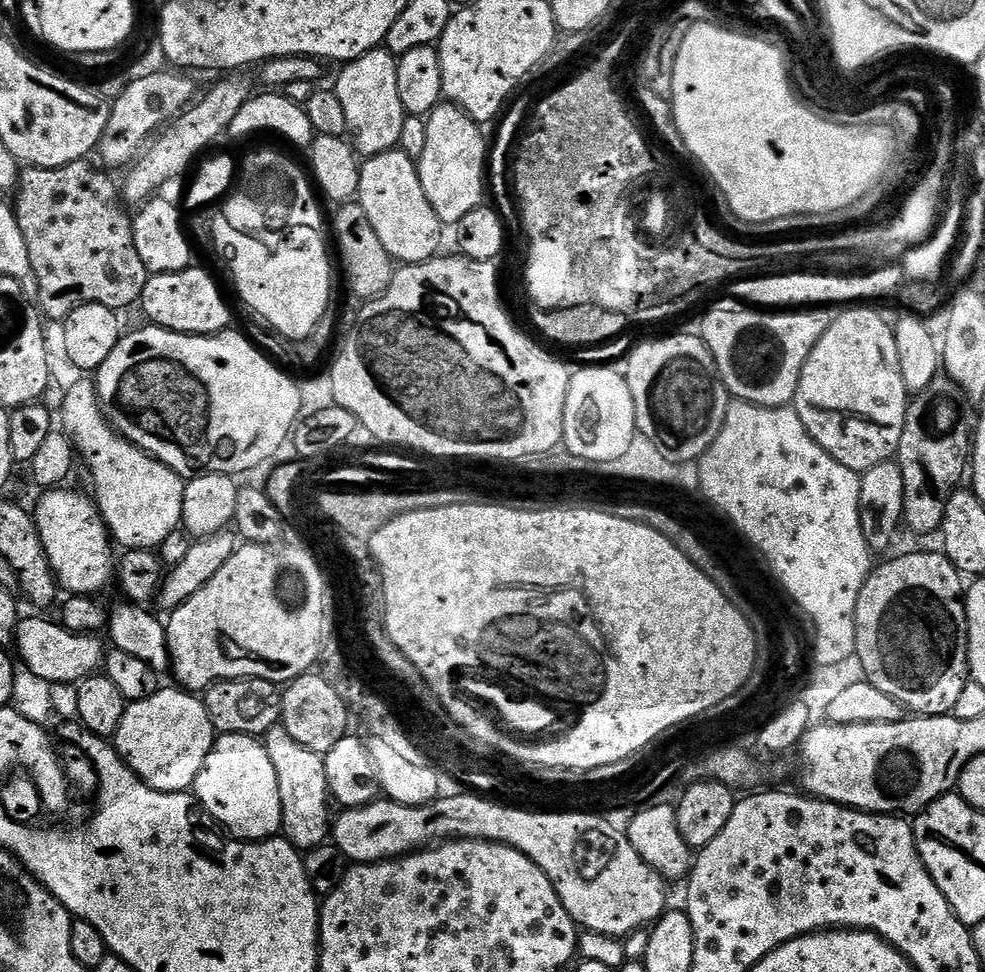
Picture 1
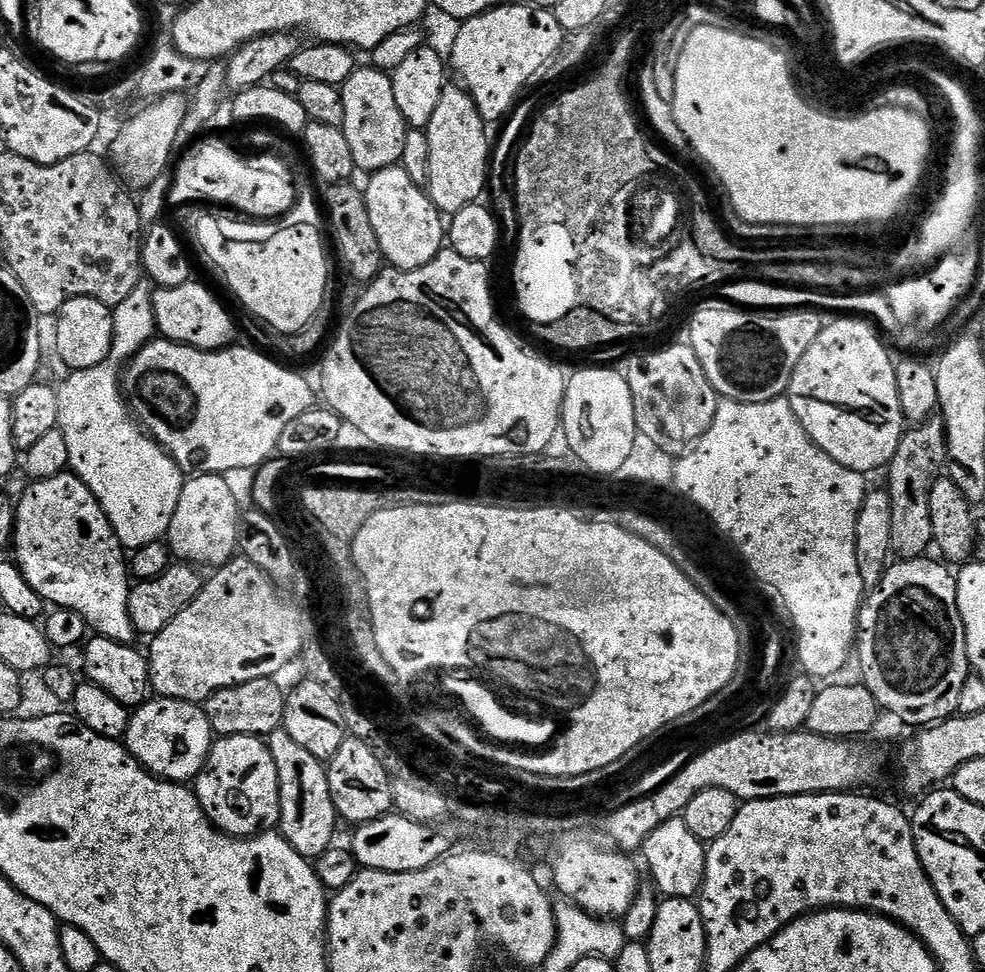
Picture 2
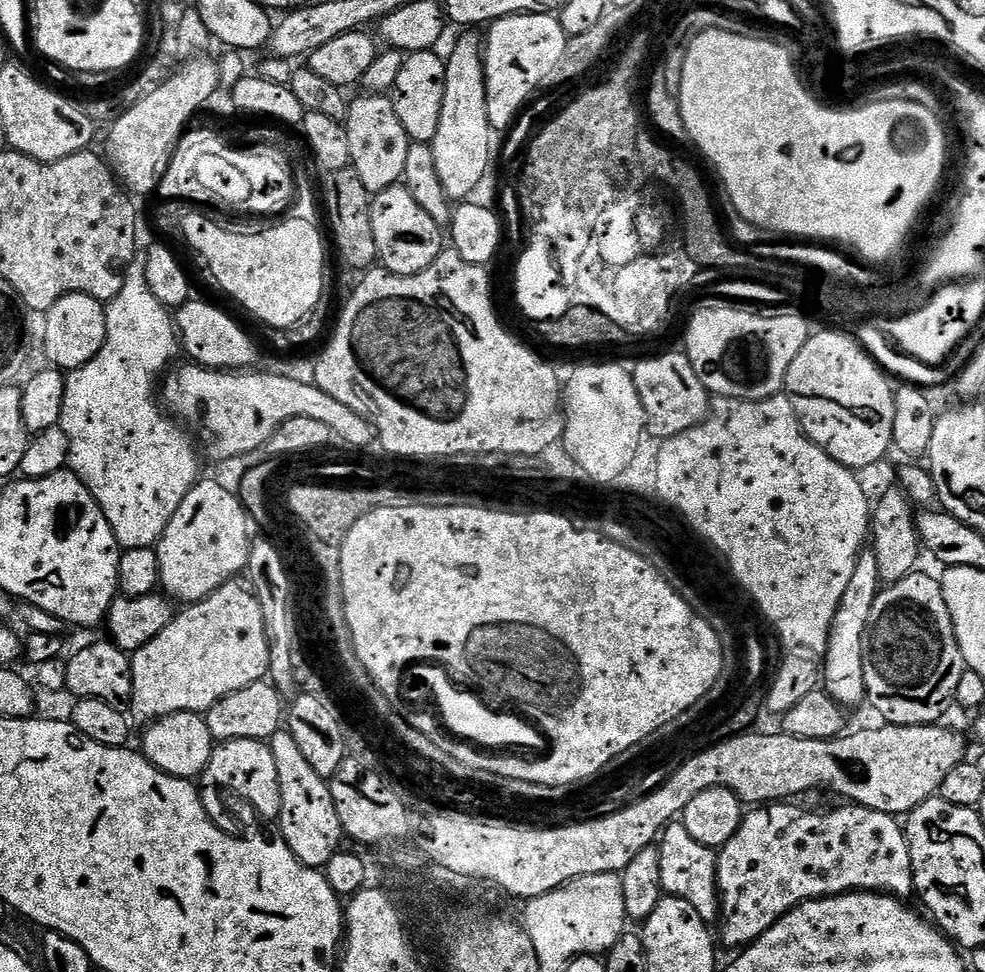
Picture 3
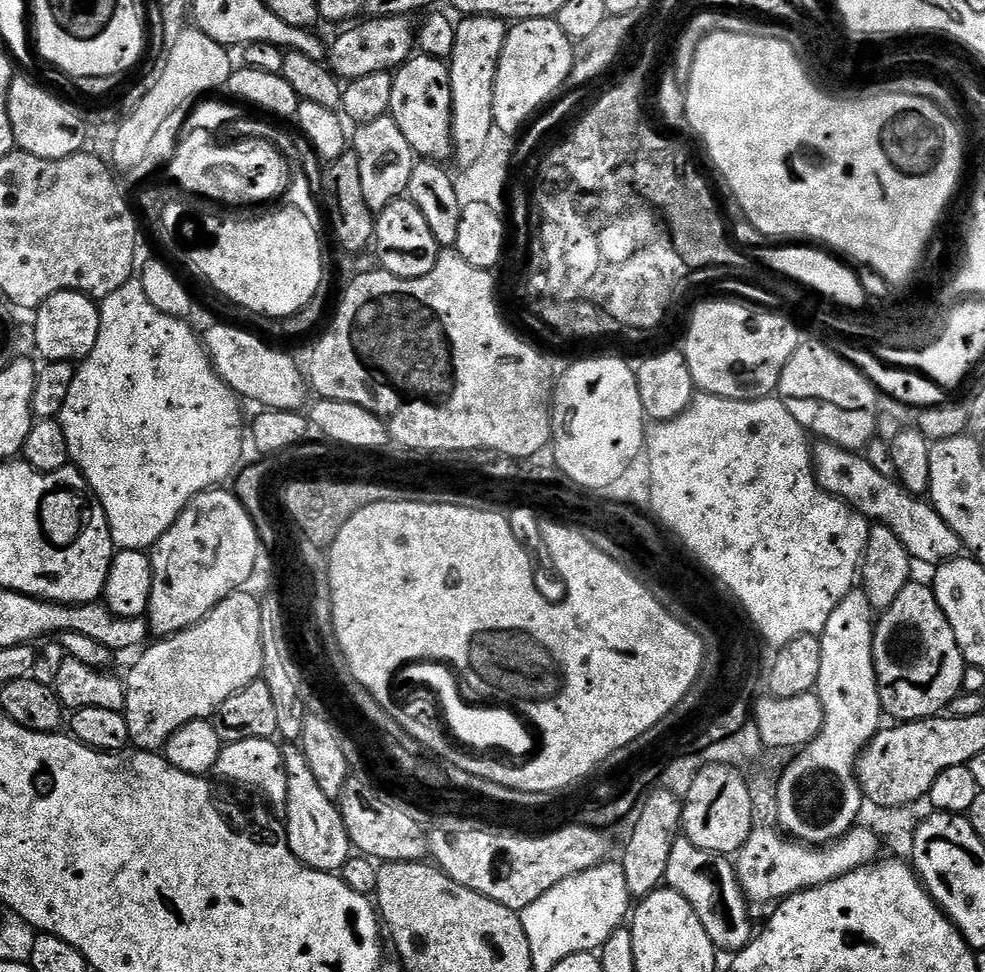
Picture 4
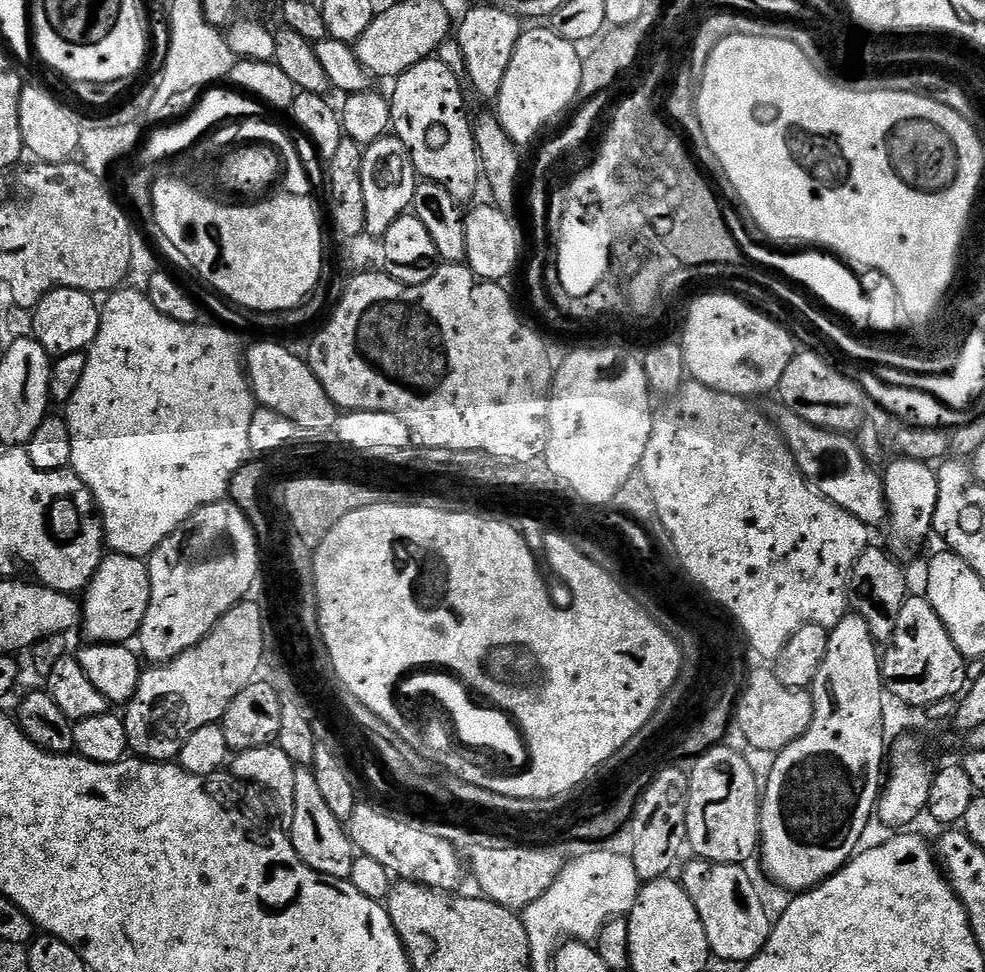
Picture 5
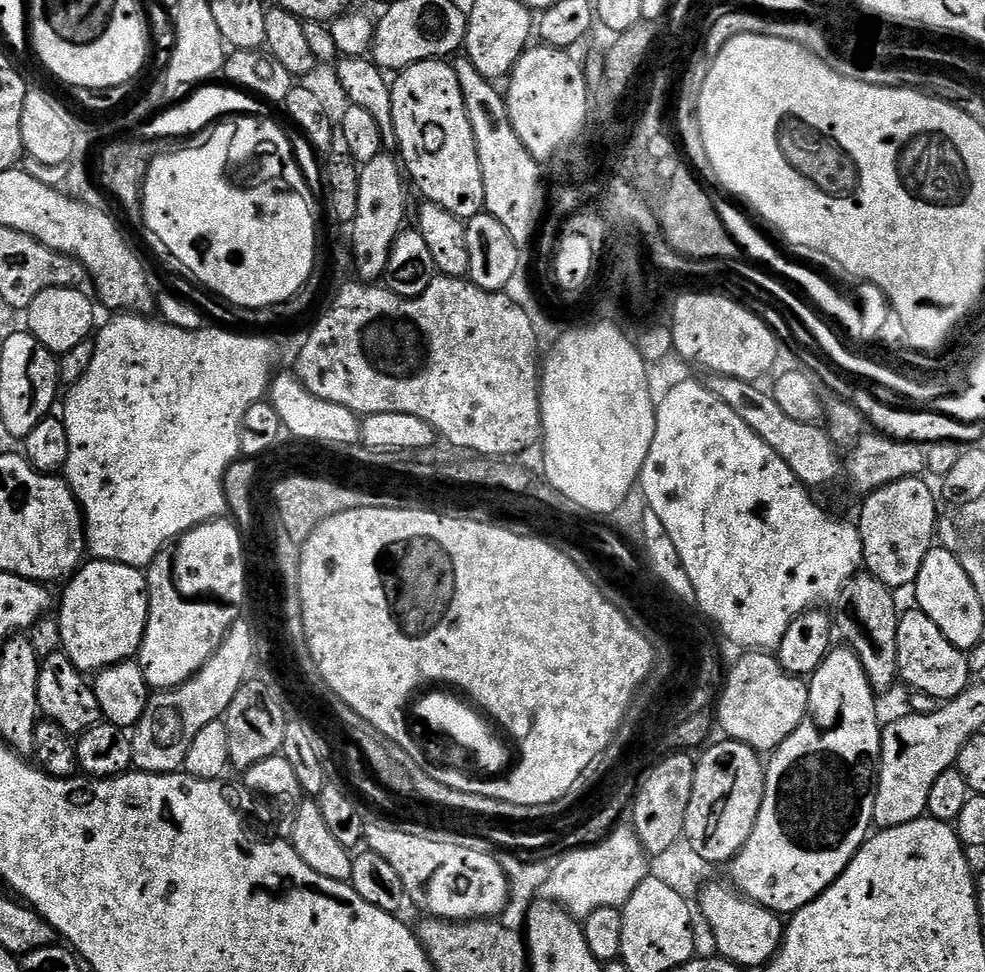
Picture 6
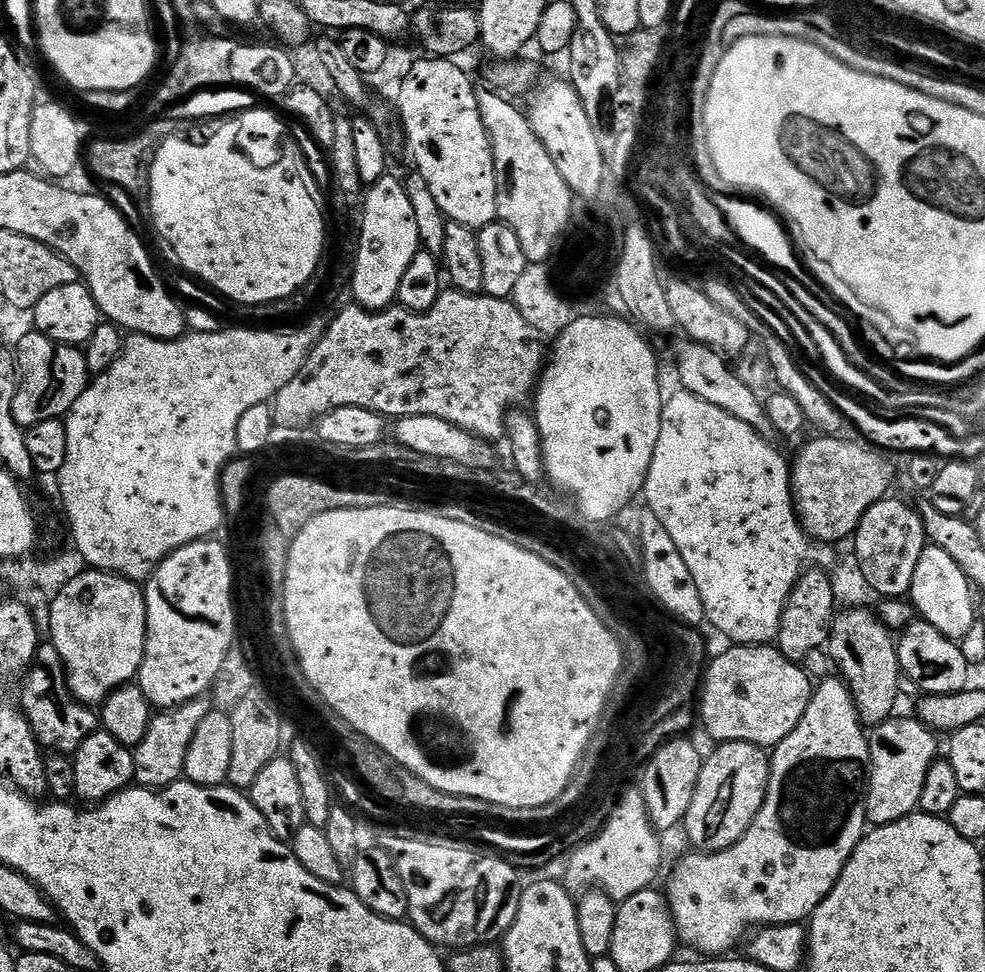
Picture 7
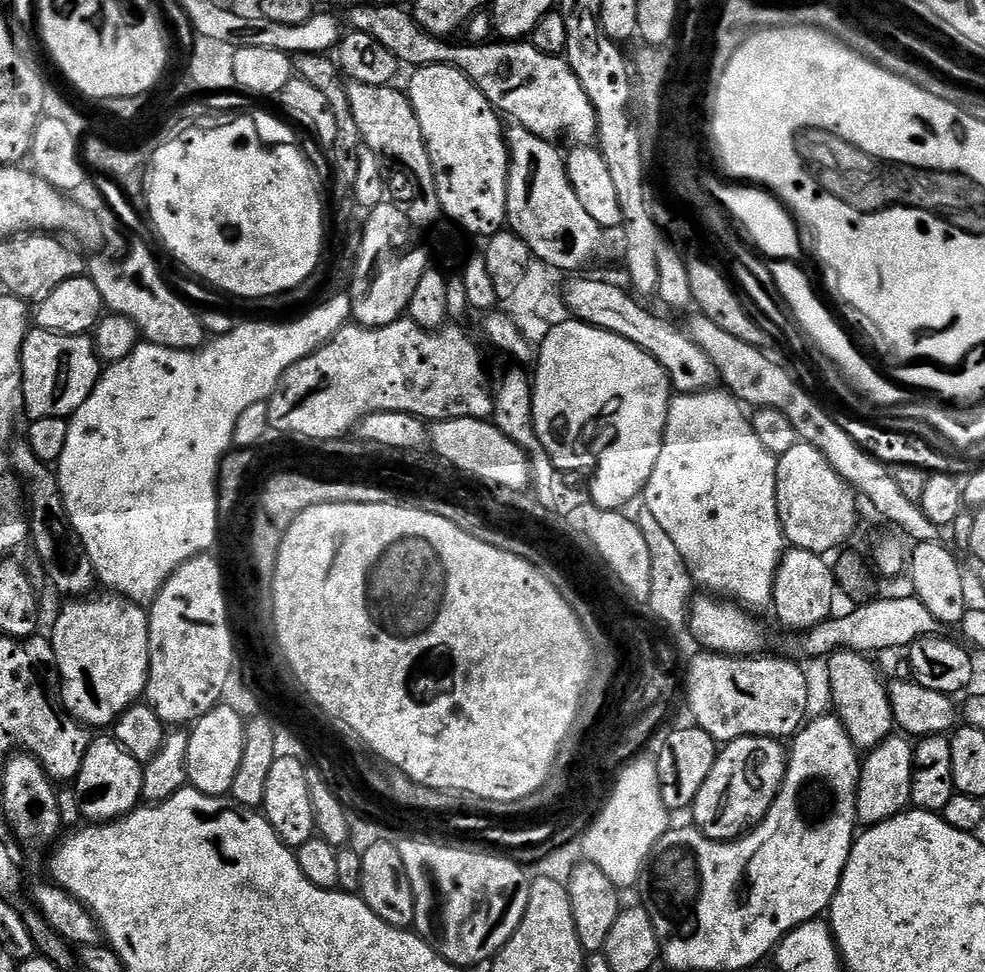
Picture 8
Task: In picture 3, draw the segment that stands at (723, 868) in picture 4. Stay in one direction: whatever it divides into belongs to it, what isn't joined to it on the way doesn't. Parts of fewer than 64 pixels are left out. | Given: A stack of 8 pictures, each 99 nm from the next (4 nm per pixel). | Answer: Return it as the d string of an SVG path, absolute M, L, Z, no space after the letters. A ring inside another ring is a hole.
M683 822L669 824L662 833L658 847L662 866L662 886L665 893L690 902L690 906L694 906L694 910L698 910L702 919L709 922L715 921L715 916L717 919L722 912L716 881L717 853L713 849L702 846L702 842L690 838Z

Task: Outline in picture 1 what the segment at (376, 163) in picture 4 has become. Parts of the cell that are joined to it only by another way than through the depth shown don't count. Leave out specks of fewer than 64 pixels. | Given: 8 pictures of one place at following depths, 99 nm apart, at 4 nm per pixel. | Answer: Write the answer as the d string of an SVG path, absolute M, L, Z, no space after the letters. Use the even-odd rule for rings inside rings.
M381 46L362 54L357 60L347 61L336 80L334 91L338 102L342 102L342 111L346 114L346 126L352 149L357 157L367 158L377 156L383 152L391 152L399 145L402 138L402 122L405 118L402 98L398 98L398 70L396 69L397 57L393 56L387 48Z

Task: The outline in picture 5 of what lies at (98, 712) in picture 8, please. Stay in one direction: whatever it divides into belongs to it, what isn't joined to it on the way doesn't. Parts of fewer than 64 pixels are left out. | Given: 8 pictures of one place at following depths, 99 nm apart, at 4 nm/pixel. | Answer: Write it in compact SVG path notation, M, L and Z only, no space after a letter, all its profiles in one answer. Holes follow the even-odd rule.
M112 552L105 555L98 566L94 578L82 593L82 632L88 635L89 641L97 644L123 644L139 637L142 618L146 618L146 610L150 602L150 574L148 565L141 557L127 556Z

